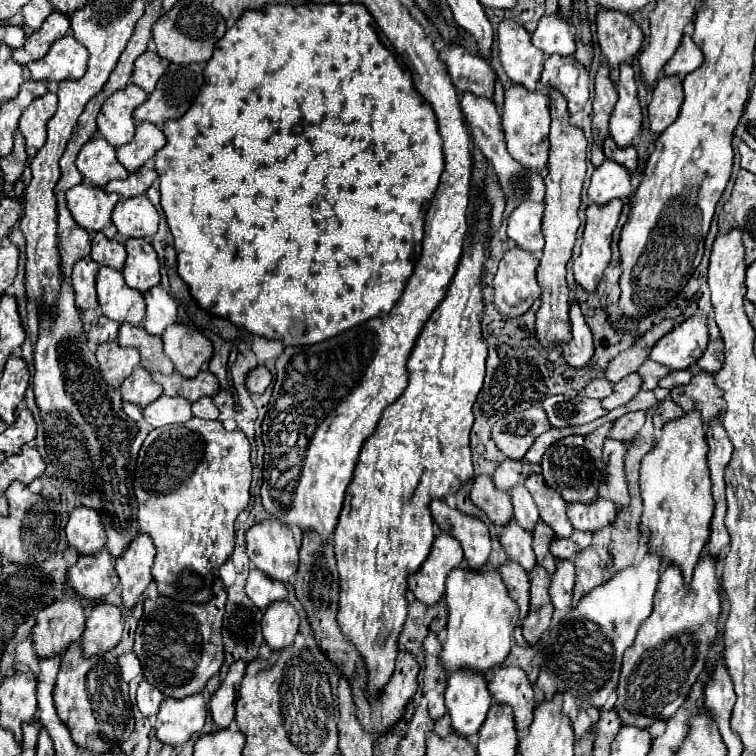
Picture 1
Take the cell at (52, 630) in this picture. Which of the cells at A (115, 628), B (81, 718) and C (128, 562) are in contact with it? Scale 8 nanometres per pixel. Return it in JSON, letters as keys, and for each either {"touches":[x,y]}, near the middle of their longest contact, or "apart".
{"A":{"touches":[83,630]},"B":{"touches":[68,646]},"C":"apart"}

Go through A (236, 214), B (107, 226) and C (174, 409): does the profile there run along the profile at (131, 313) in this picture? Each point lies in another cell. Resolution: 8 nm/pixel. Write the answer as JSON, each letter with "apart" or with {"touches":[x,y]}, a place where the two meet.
{"A":"apart","B":"apart","C":"apart"}

